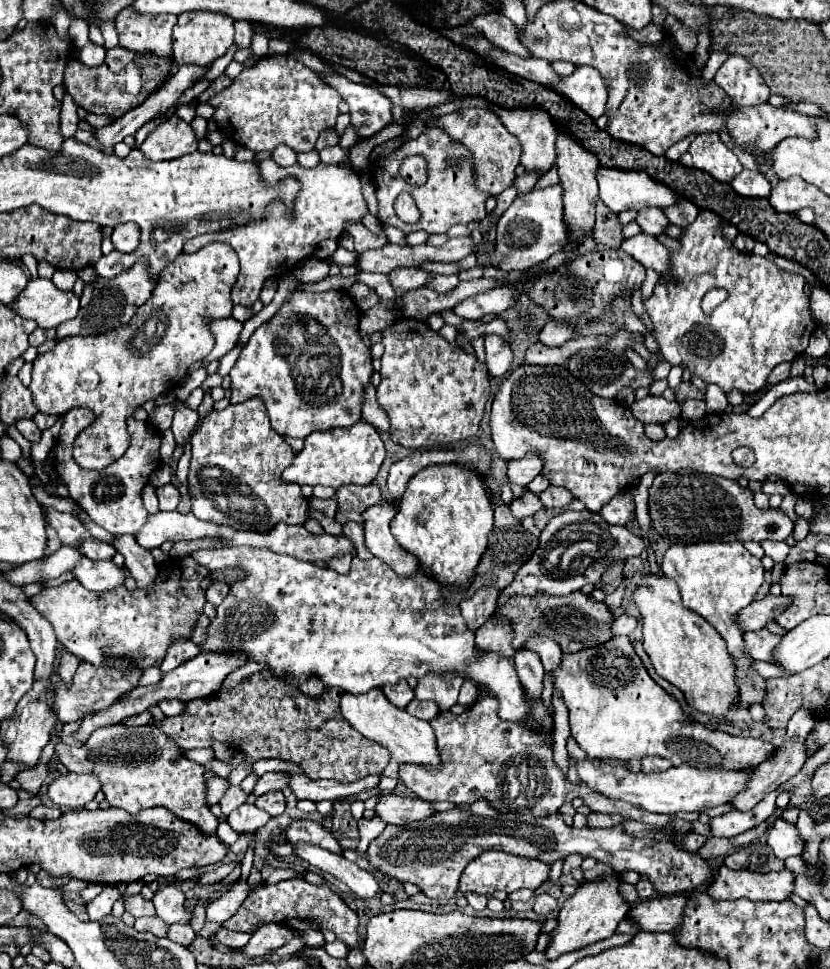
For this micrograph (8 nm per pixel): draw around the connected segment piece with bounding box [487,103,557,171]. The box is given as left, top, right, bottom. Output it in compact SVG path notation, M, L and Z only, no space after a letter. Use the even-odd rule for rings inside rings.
M487 103L503 121L509 133L513 133L523 145L521 165L527 171L547 171L555 163L555 139L557 127L549 113L541 109L503 109Z

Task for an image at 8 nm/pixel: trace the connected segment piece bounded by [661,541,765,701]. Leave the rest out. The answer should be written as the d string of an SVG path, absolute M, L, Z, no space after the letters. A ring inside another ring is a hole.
M709 541L693 545L671 545L663 555L661 569L665 577L673 579L679 585L683 605L699 613L721 633L737 667L737 685L741 691L741 701L763 701L765 679L755 669L751 669L753 659L745 653L743 631L736 620L737 611L753 601L757 589L765 581L765 569L761 565L761 559L753 557L739 541Z

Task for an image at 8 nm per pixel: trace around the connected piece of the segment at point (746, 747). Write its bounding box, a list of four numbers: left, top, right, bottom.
[551,637,773,769]

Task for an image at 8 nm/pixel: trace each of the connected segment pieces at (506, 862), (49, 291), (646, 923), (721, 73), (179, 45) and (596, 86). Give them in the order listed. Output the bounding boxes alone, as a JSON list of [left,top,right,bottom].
[[461,851,549,895],[9,279,79,329],[627,895,685,933],[715,55,771,105],[173,11,233,65],[555,67,607,119]]

